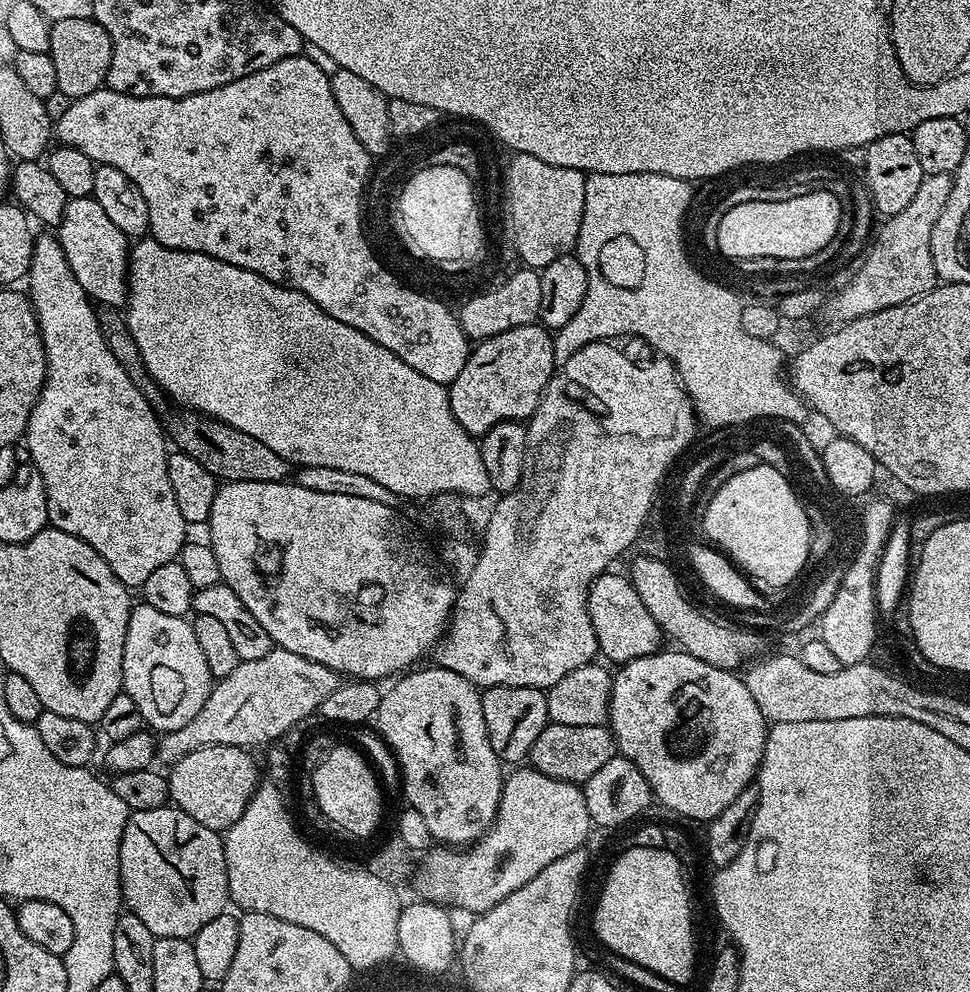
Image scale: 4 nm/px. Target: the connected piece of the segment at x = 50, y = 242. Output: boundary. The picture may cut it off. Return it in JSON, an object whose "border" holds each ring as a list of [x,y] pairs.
{"border":[[[37,235],[33,239],[32,257],[26,277],[27,284],[26,295],[32,302],[36,325],[40,328],[40,341],[44,347],[44,361],[46,362],[44,385],[28,419],[27,459],[38,470],[38,474],[42,474],[42,482],[46,486],[46,510],[49,525],[58,530],[66,530],[66,534],[74,534],[74,538],[82,538],[82,542],[94,546],[94,550],[98,550],[98,554],[102,554],[102,558],[106,558],[106,566],[110,566],[110,570],[114,570],[116,577],[128,589],[139,589],[146,582],[146,578],[150,578],[150,574],[154,574],[154,570],[158,570],[158,566],[166,566],[166,562],[177,559],[182,546],[186,543],[186,535],[184,536],[186,525],[182,514],[178,511],[178,501],[174,499],[174,490],[170,487],[170,474],[168,473],[170,448],[166,443],[166,432],[162,427],[162,420],[156,417],[155,410],[148,405],[147,398],[140,393],[141,385],[132,380],[130,374],[126,374],[126,370],[118,362],[118,358],[114,358],[114,354],[110,354],[110,346],[106,346],[106,338],[100,329],[93,301],[86,294],[86,290],[82,290],[78,278],[74,278],[74,270],[70,270],[70,262],[66,262],[66,254],[55,235]]]}

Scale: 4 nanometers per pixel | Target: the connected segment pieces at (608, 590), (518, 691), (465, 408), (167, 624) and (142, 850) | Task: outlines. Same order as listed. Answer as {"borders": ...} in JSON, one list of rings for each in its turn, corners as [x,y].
{"borders":[[[[606,571],[592,583],[588,591],[587,609],[590,610],[591,625],[594,626],[597,651],[605,661],[610,660],[615,665],[623,666],[634,658],[659,651],[664,635],[643,605],[642,598],[638,597],[631,579],[625,573],[622,575],[615,572]]],[[[498,686],[483,689],[482,718],[486,718],[486,730],[494,754],[508,766],[516,766],[528,760],[528,752],[538,742],[538,734],[550,722],[548,719],[548,698],[539,688],[522,686]]],[[[543,324],[514,326],[479,341],[469,351],[462,374],[447,385],[450,410],[470,435],[484,435],[503,420],[527,421],[534,414],[558,361],[552,345],[554,336]]],[[[143,602],[137,603],[130,614],[122,674],[123,691],[134,698],[144,724],[160,734],[186,726],[206,706],[206,698],[210,698],[214,687],[210,666],[206,666],[191,623],[183,616],[162,614],[162,610],[154,610],[154,606]]],[[[175,806],[132,812],[120,843],[120,894],[123,907],[131,916],[139,918],[152,936],[191,940],[206,922],[218,918],[230,904],[221,833],[202,826],[202,822],[194,822],[190,814]]]]}

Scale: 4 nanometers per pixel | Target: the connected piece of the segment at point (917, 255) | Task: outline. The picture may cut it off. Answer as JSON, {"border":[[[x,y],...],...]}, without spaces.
{"border":[[[946,174],[925,176],[910,204],[883,221],[884,225],[877,230],[876,241],[869,246],[864,261],[832,300],[841,321],[874,314],[899,304],[910,304],[936,287],[938,277],[930,254],[930,234],[934,222],[938,222],[938,214],[942,214],[942,206],[946,206],[951,185],[952,178]]]}

